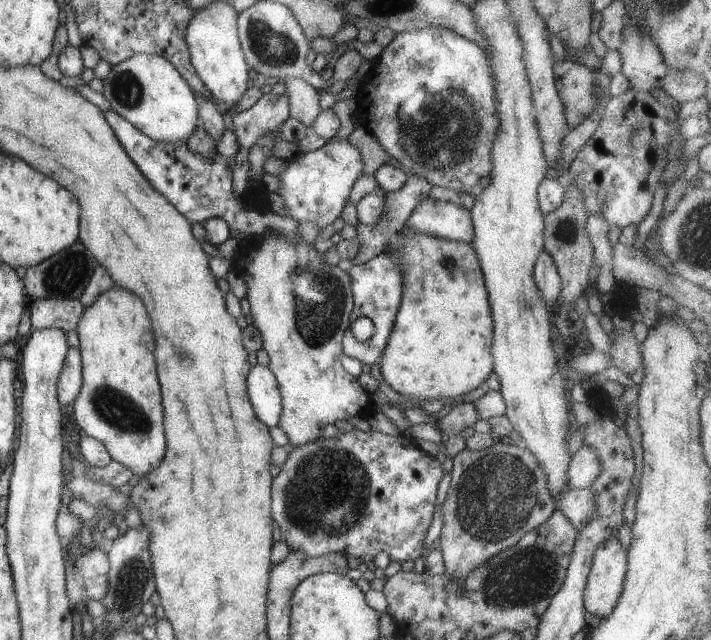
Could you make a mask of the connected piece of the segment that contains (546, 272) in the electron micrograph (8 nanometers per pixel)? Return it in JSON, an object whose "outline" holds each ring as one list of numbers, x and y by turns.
{"outline":[[542,249,534,266,534,282,540,288,548,310,555,314,562,292,561,278,558,274,558,266,554,264,554,258,548,254,548,250]]}

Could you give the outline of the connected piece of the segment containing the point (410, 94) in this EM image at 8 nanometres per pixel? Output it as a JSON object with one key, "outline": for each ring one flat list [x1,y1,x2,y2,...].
{"outline":[[434,26,396,33,390,44,372,51,371,55,374,65,359,82,355,96,358,103,353,108,360,124,371,131,391,158,432,186,477,192,474,186,492,172,490,148,500,126,500,118,496,116,496,82,486,52,476,42,448,28]]}

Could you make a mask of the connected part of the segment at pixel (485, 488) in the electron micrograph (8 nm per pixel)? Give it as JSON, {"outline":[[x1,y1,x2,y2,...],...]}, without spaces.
{"outline":[[497,439,492,446,479,451,464,448,452,459,451,484,440,508,443,529,439,541,448,576,464,580,470,572,480,568,480,564,514,546,524,534,538,528,556,508,544,470,538,466,536,456,522,445,508,445]]}

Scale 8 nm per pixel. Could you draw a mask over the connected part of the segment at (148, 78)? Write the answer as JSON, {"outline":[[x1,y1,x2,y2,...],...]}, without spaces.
{"outline":[[136,53,112,65,102,80,102,95,134,128,158,142,188,140,199,126,198,100,176,67,163,56]]}

